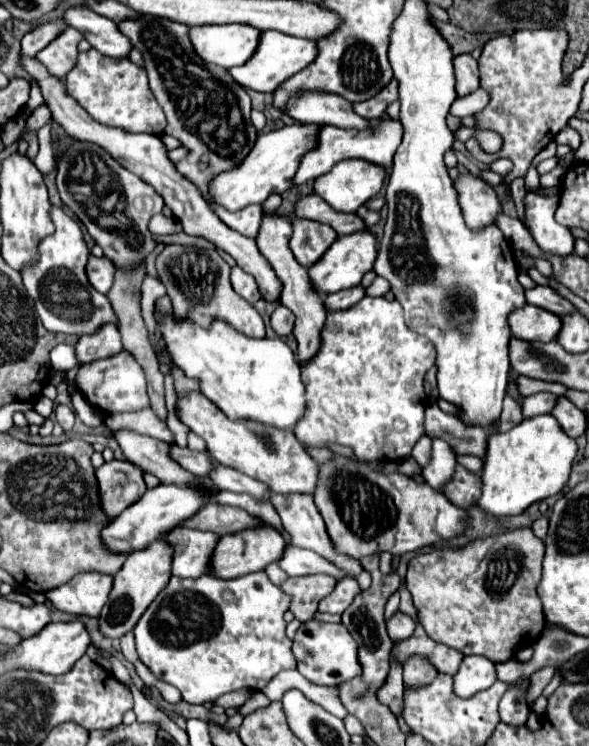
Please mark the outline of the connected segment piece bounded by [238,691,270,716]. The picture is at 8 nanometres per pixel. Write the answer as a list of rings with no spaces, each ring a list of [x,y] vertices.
[[[255,691],[251,694],[249,699],[239,708],[238,712],[246,716],[258,709],[267,707],[270,700],[260,691]]]

